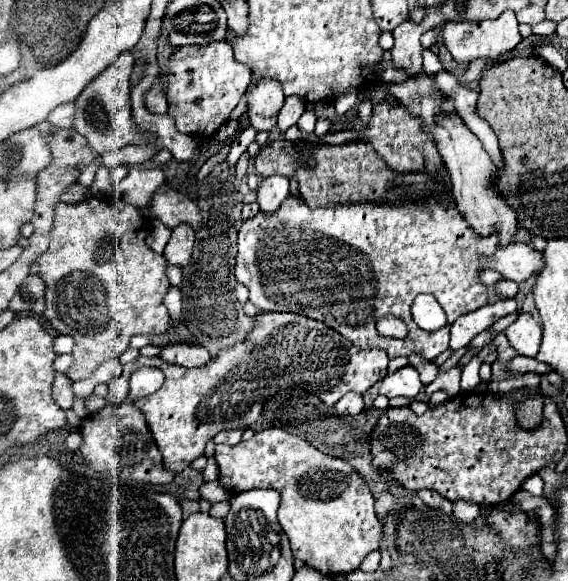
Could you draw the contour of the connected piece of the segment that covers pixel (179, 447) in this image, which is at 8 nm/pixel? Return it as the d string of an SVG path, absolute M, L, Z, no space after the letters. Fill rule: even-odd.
M263 313L263 315L257 317L257 325L251 331L251 337L243 343L237 343L235 347L229 347L229 349L221 351L221 355L215 357L209 363L209 367L185 369L185 367L179 367L179 365L171 365L171 363L167 363L159 357L139 357L135 363L123 365L123 373L109 385L107 403L121 405L125 401L125 395L129 395L129 377L141 365L161 369L165 373L163 387L149 397L135 399L133 405L145 415L145 421L147 421L147 425L153 433L153 439L155 439L155 443L157 443L157 447L163 455L163 465L169 471L179 473L185 467L189 467L191 461L195 461L197 457L203 455L203 449L213 439L213 435L217 435L223 429L231 429L231 427L245 429L253 421L257 421L265 399L269 395L277 393L279 389L303 387L309 393L317 395L325 405L331 407L345 393L349 393L349 391L365 393L369 387L383 381L383 377L387 375L387 363L389 363L389 357L383 349L377 349L377 347L359 349L351 341L343 339L337 331L329 329L327 325L323 325L315 319L307 319L307 317L295 315L295 313Z

